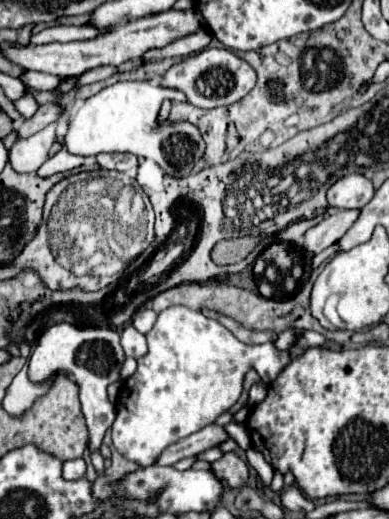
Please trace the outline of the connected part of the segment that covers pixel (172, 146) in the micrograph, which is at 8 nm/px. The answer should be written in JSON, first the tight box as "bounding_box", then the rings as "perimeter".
{"bounding_box":[65,82,203,176],"perimeter":[[[117,82],[103,88],[99,94],[87,98],[69,122],[65,136],[65,148],[77,156],[95,156],[101,152],[131,152],[139,158],[151,158],[159,166],[167,164],[167,172],[187,176],[191,168],[203,156],[203,140],[195,126],[181,122],[163,126],[157,124],[159,106],[163,100],[185,102],[185,94],[179,90],[155,86],[151,82]]]}

